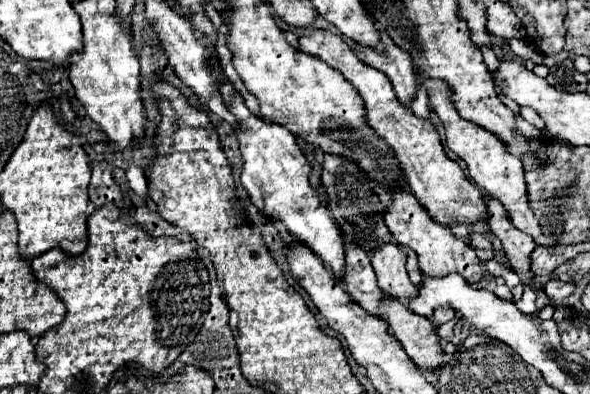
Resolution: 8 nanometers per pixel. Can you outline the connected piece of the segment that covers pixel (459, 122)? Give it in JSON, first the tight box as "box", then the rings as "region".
{"box":[423,79,553,245],"region":[[[425,79],[423,81],[423,87],[427,89],[427,95],[429,95],[429,107],[439,115],[439,119],[443,121],[443,127],[445,127],[445,135],[447,135],[447,145],[453,153],[457,153],[469,167],[469,175],[471,179],[487,191],[487,195],[499,199],[503,203],[503,207],[507,209],[509,217],[513,223],[517,223],[517,227],[531,235],[535,239],[537,245],[553,245],[553,239],[545,237],[541,233],[541,227],[533,215],[533,211],[529,209],[529,199],[527,199],[527,187],[525,187],[525,177],[523,177],[523,165],[521,165],[521,159],[513,153],[509,153],[507,145],[497,139],[495,133],[475,125],[473,121],[467,121],[463,119],[455,105],[453,105],[453,91],[449,85],[445,85],[445,81],[441,79]]]}

